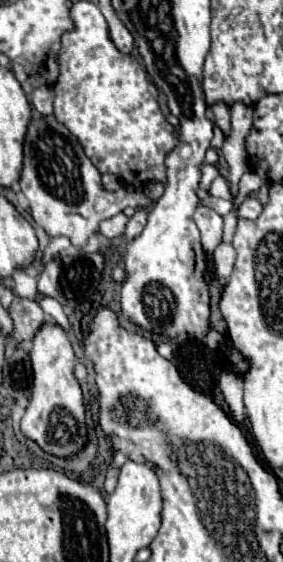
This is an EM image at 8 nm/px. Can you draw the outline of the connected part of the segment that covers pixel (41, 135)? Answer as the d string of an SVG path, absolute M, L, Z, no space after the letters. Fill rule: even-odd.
M36 115L30 119L18 183L30 201L34 221L44 227L50 237L66 235L74 245L86 245L88 237L98 231L98 223L114 217L124 207L150 207L152 203L132 185L122 185L116 193L104 191L100 171L84 155L80 141L54 115Z

